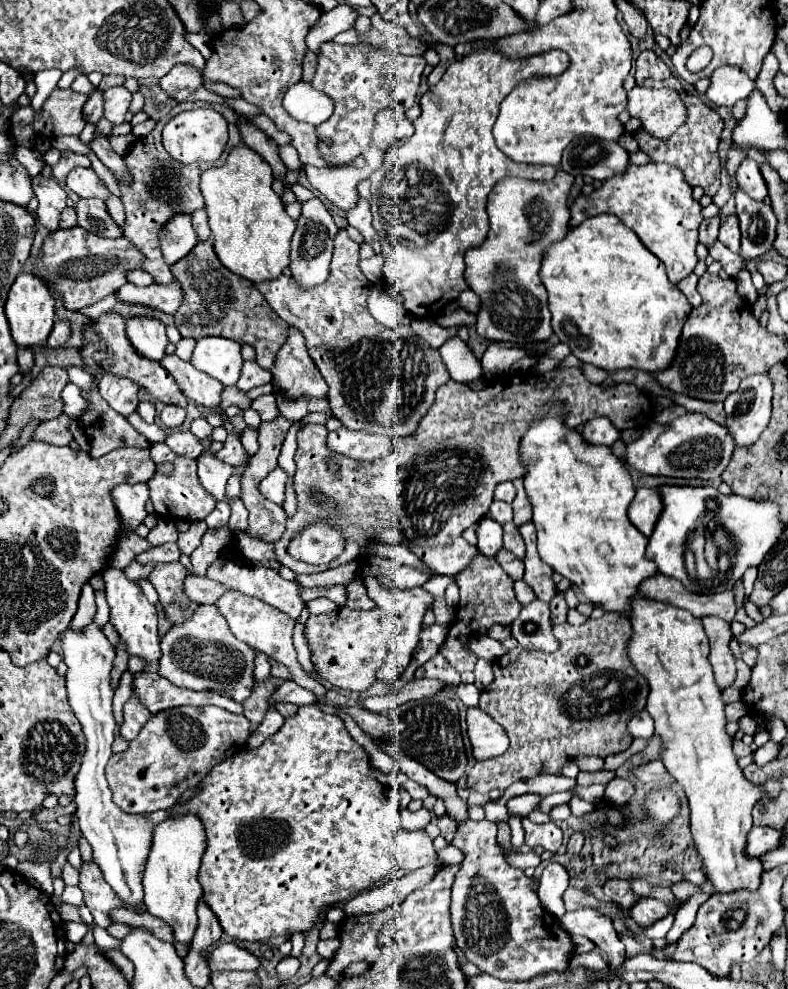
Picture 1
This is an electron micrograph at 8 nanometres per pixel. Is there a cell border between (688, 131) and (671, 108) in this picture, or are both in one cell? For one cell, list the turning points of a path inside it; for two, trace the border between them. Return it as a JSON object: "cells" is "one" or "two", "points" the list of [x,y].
{"cells":"two","points":[[642,125],[648,133],[653,134],[657,138],[670,138],[672,133],[683,124],[687,113],[687,109],[680,99],[680,93]]}

